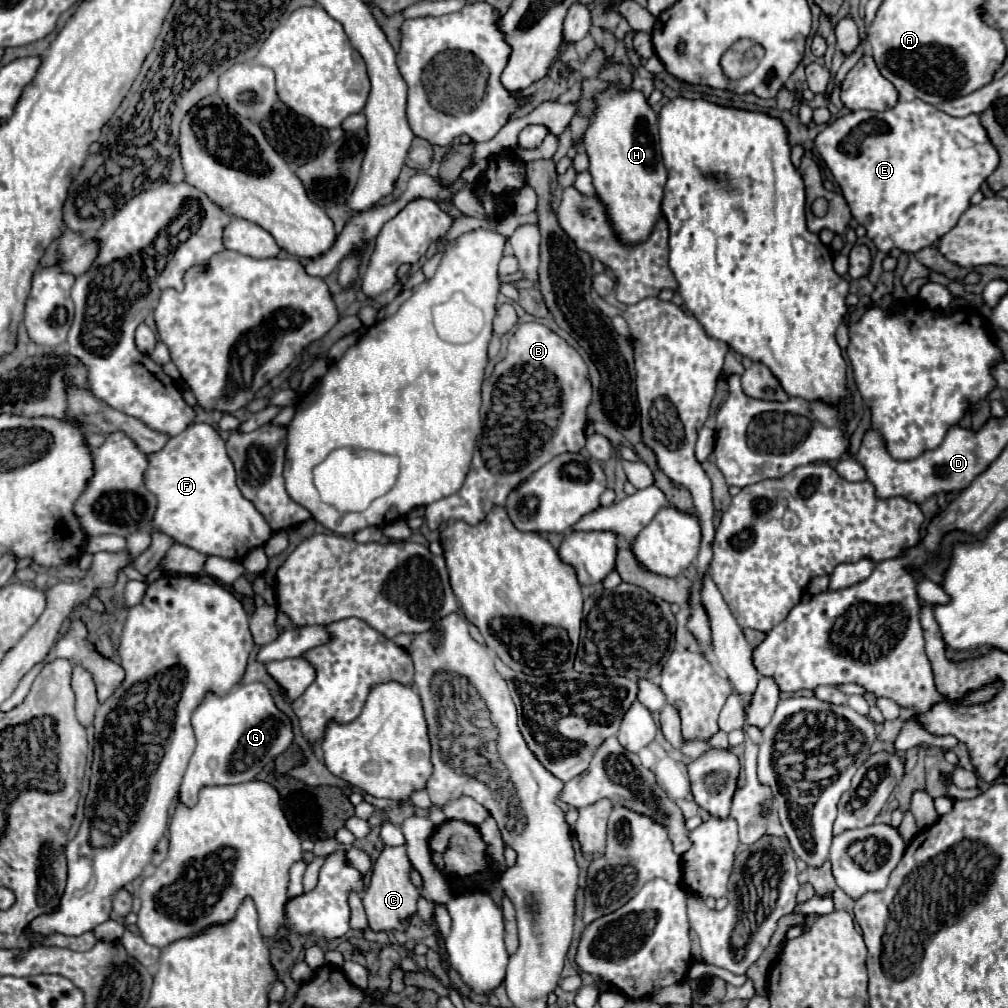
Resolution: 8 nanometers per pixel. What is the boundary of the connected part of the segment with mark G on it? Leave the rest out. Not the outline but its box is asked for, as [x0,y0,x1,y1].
[179,682,293,808]

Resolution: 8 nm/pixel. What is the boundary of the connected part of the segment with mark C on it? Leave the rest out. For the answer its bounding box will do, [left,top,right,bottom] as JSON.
[363,846,421,930]

